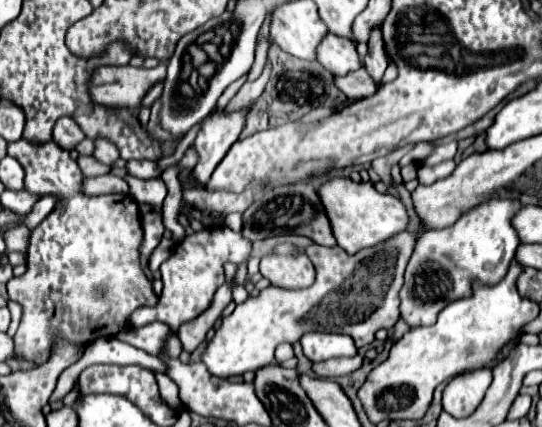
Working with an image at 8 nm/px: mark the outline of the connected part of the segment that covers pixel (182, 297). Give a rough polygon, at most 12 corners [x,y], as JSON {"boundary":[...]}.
{"boundary":[[226,225],[188,235],[160,267],[164,289],[130,325],[172,331],[212,305],[222,265],[252,241]]}

